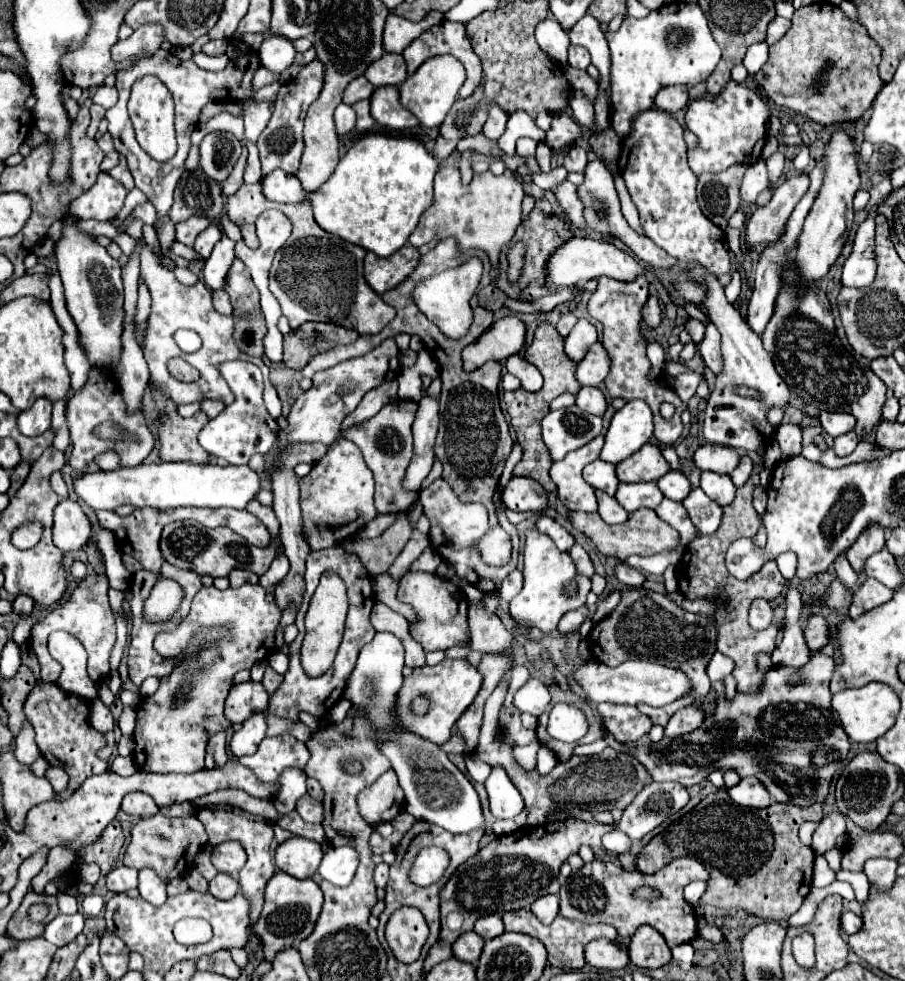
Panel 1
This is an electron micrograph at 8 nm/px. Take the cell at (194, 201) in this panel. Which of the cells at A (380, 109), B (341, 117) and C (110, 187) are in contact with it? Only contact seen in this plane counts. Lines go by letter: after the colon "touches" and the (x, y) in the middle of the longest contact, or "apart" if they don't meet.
A: apart
B: apart
C: apart

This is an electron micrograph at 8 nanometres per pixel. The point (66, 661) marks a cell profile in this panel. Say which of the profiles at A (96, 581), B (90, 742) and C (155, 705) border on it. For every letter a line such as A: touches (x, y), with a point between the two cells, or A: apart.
A: touches (60, 663)
B: touches (72, 692)
C: apart

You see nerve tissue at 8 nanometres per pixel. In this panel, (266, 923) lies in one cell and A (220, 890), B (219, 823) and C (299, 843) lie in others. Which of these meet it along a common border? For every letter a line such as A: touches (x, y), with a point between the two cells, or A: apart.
A: apart
B: touches (263, 900)
C: touches (292, 875)

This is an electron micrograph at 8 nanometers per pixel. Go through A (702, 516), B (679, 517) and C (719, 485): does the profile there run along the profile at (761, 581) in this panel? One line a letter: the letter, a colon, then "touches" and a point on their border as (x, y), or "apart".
A: touches (717, 528)
B: touches (692, 540)
C: touches (732, 501)

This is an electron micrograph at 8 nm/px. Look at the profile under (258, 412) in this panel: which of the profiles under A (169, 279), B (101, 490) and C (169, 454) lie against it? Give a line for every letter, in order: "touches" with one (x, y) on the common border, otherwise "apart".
A: touches (224, 379)
B: touches (237, 465)
C: touches (200, 444)

